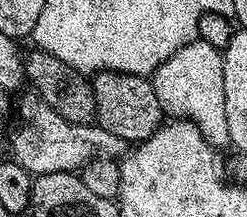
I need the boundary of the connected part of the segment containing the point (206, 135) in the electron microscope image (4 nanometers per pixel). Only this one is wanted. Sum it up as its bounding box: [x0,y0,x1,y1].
[152,40,230,148]

